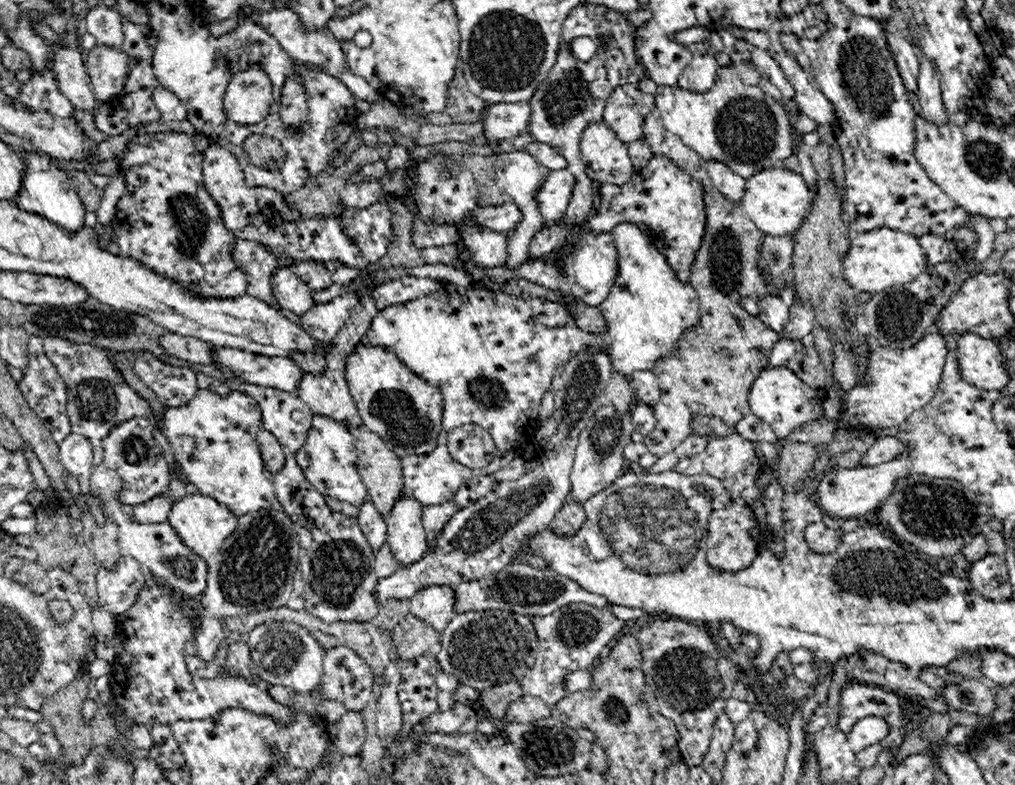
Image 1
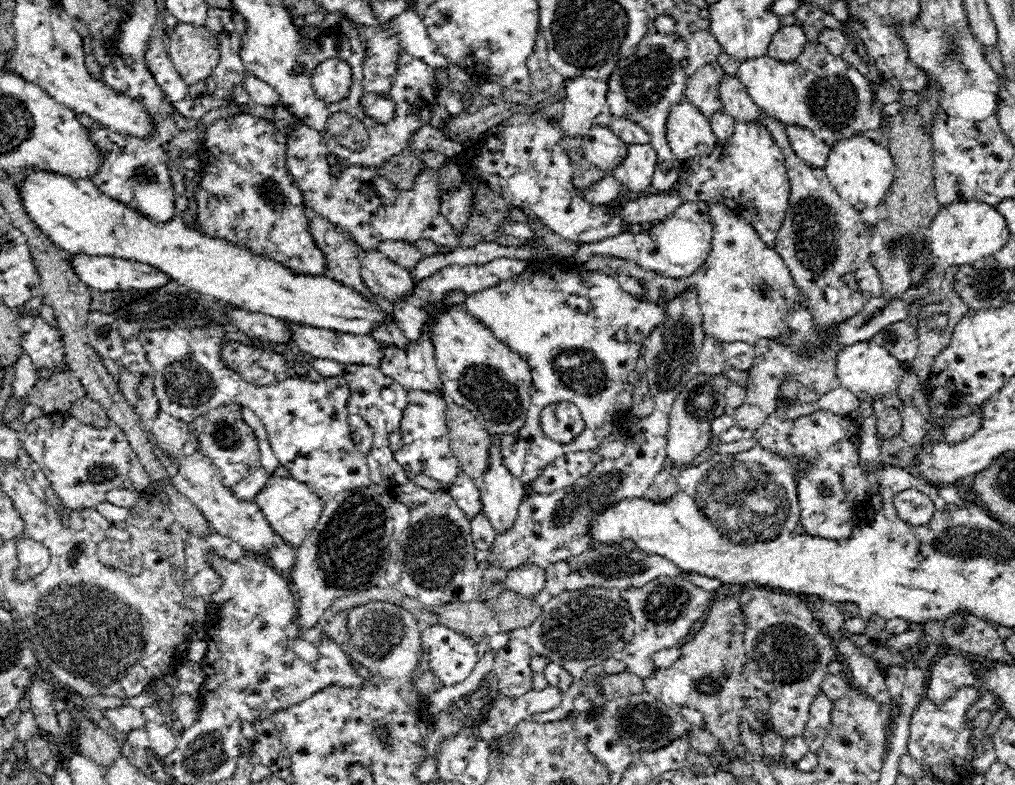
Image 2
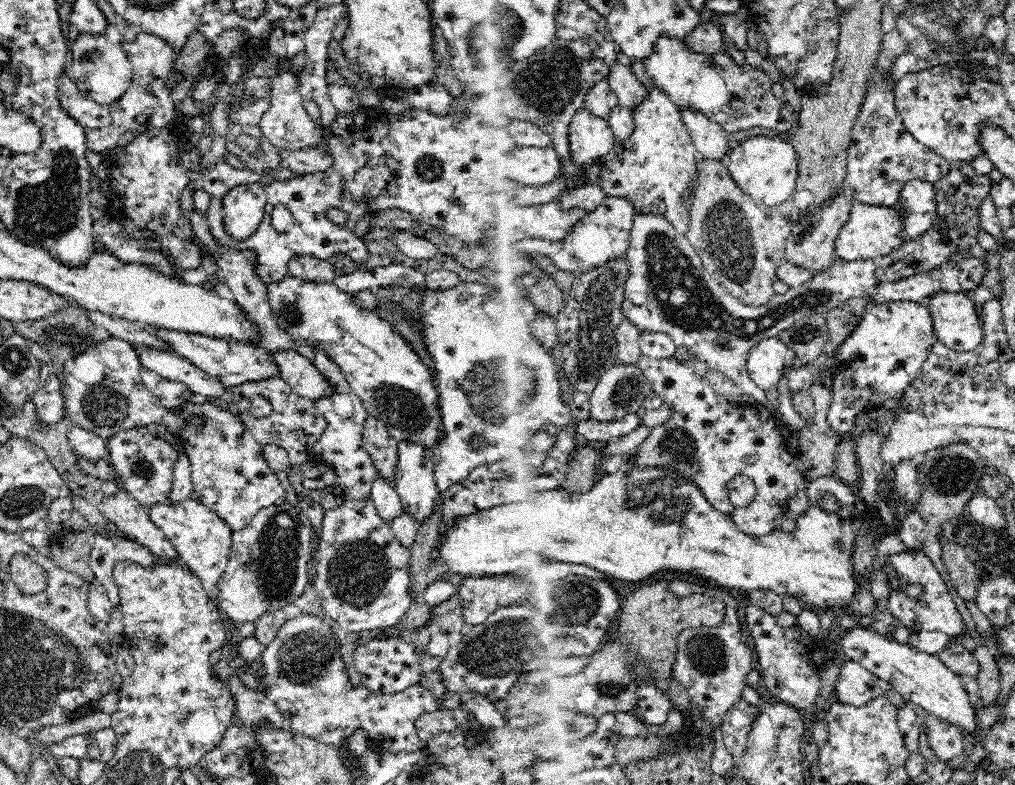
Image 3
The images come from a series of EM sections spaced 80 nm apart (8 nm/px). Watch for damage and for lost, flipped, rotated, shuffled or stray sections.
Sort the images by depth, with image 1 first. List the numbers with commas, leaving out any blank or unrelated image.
1, 2, 3

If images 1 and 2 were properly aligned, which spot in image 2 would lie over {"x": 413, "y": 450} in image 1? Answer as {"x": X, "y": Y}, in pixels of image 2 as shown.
{"x": 505, "y": 428}

